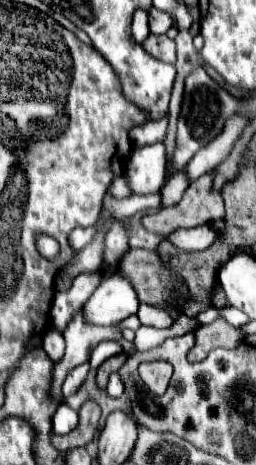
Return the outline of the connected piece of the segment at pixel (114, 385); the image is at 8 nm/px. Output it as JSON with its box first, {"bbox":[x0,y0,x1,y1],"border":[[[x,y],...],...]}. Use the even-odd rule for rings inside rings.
{"bbox":[106,372,124,398],"border":[[[112,372],[112,374],[110,374],[110,382],[108,382],[108,388],[106,388],[106,392],[108,392],[108,396],[112,396],[112,398],[118,398],[118,396],[122,396],[122,392],[124,392],[124,386],[122,386],[122,382],[120,382],[120,376],[118,376],[118,372]]]}

